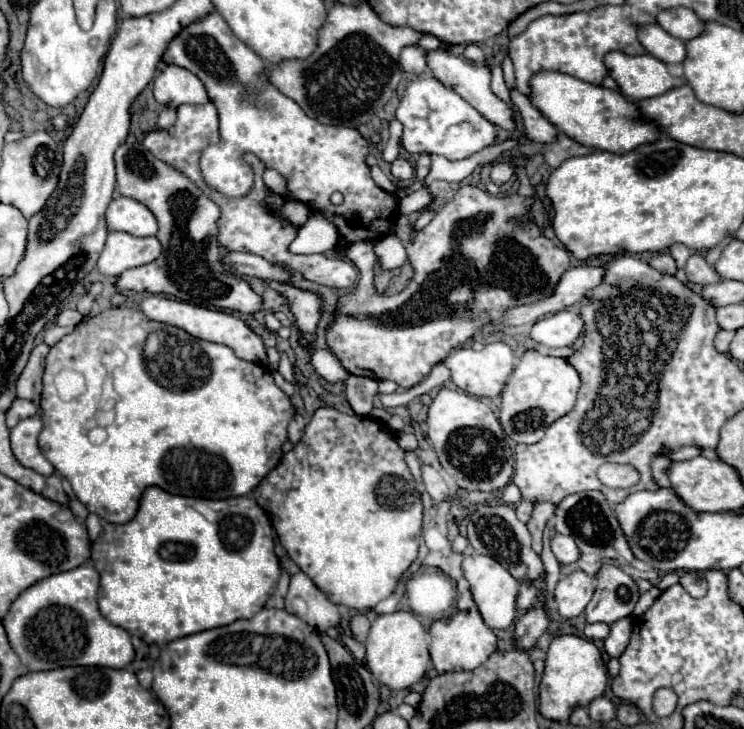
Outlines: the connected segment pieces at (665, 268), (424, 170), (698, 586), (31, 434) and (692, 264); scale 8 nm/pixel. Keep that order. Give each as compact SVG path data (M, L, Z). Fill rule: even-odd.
M668 252L652 254L652 256L650 256L646 262L648 262L652 268L656 268L658 272L662 272L662 274L674 274L674 272L676 272L674 258L672 258Z
M422 154L420 158L418 158L418 162L416 162L416 182L424 182L424 178L428 176L428 172L430 172L430 158L428 158L428 154Z
M686 572L686 574L682 574L680 584L694 598L702 598L706 594L706 590L708 590L706 580L704 580L704 572Z
M38 416L16 424L16 428L10 430L12 452L20 460L20 464L24 464L26 468L32 468L42 476L52 476L56 470L44 458L44 454L40 452L40 446L38 446L40 432L42 432L42 420Z
M692 254L684 266L686 270L686 278L690 282L696 282L696 284L714 284L720 280L720 276L716 274L716 270L712 266L706 264L706 260L700 256L700 254Z

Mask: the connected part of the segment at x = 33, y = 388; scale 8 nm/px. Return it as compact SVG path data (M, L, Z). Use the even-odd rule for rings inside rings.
M44 342L34 346L34 350L30 354L30 360L28 360L24 372L20 374L18 384L16 384L20 398L32 400L32 402L40 400L40 394L42 394L42 374L44 374L44 358L46 358L48 352L50 352L50 348Z

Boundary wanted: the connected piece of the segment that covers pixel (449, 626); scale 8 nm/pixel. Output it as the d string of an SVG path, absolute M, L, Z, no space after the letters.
M460 590L458 598L458 612L450 620L438 620L430 628L430 656L434 668L444 674L444 672L458 672L458 670L472 670L484 664L492 652L496 652L496 634L484 624L476 602L470 594L470 590Z

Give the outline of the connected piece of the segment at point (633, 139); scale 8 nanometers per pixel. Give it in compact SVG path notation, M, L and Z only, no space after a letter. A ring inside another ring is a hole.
M536 72L530 80L530 90L530 104L536 106L542 116L560 132L584 146L624 154L642 144L654 142L660 136L656 124L644 122L640 118L638 106L616 90L588 84L562 72Z

